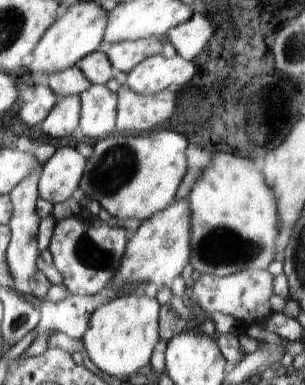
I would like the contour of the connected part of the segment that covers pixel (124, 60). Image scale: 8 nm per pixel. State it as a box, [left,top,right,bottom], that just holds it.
[109,37,163,74]

